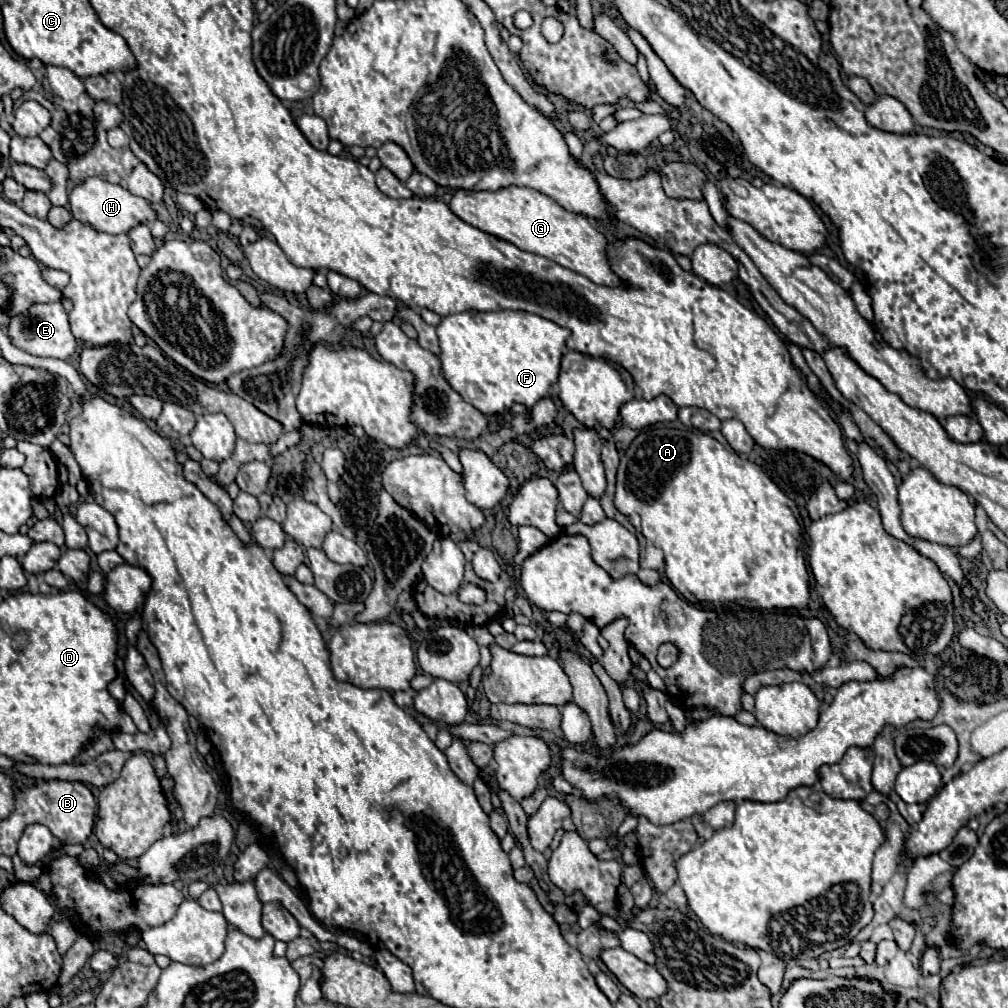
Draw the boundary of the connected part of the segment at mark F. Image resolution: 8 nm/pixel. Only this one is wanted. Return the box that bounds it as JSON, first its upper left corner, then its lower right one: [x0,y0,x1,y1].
[436,311,570,413]

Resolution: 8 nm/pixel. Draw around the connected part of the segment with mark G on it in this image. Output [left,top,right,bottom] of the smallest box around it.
[450,187,624,287]

